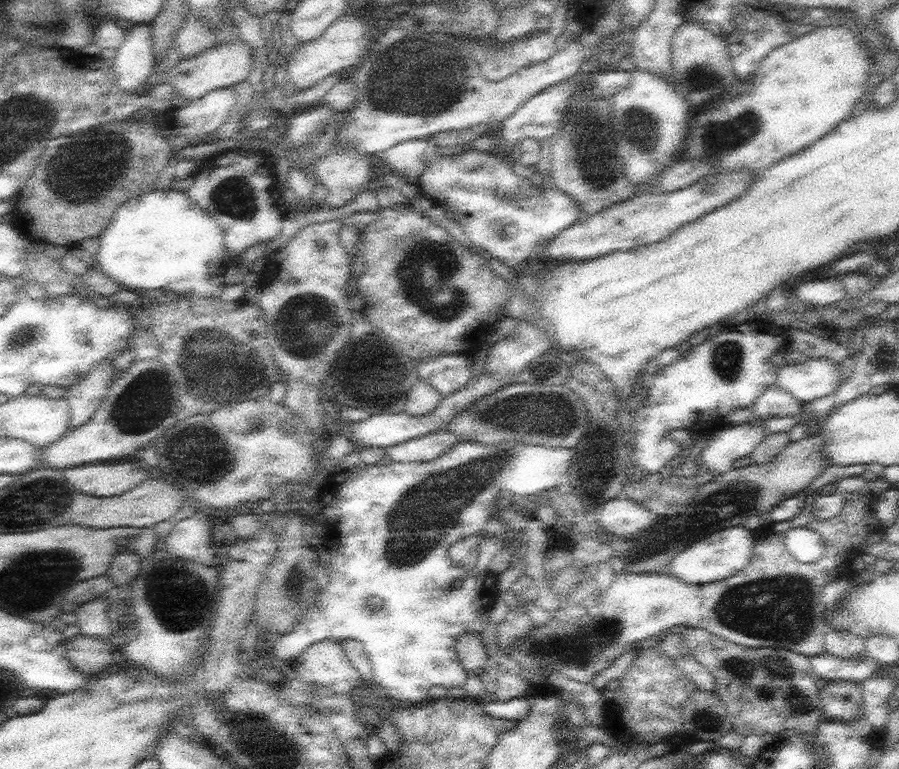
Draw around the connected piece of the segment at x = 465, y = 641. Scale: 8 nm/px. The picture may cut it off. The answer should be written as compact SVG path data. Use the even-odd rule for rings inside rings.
M465 632L456 643L456 653L465 672L479 675L487 661L487 650L481 634Z

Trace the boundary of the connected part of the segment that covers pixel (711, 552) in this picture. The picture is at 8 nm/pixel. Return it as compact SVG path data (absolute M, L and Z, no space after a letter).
M740 524L702 537L672 558L668 564L670 574L692 584L711 583L734 576L750 562L755 545L753 535L752 530Z

